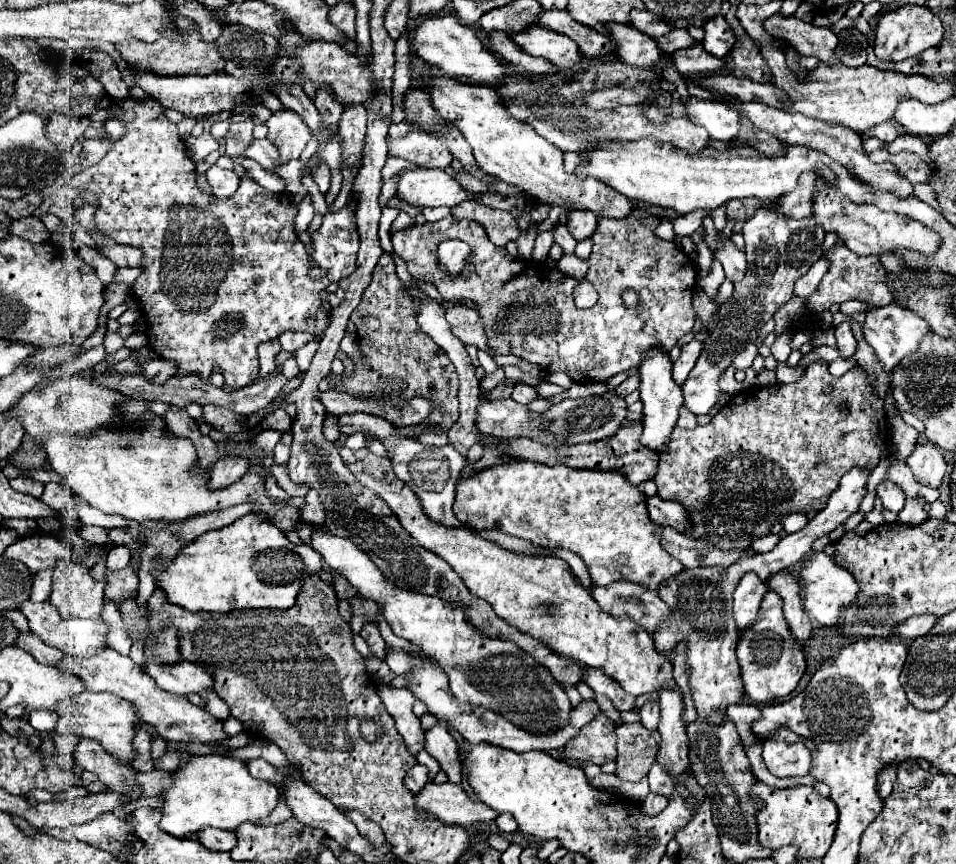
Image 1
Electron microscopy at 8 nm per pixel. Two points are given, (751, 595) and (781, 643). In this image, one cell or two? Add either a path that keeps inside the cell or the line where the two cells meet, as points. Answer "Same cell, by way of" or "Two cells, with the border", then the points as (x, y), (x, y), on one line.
Two cells, with the border (740, 633), (748, 629), (748, 627), (753, 626), (753, 624), (755, 623), (755, 620), (758, 618), (759, 608), (763, 596), (767, 593), (768, 589)

